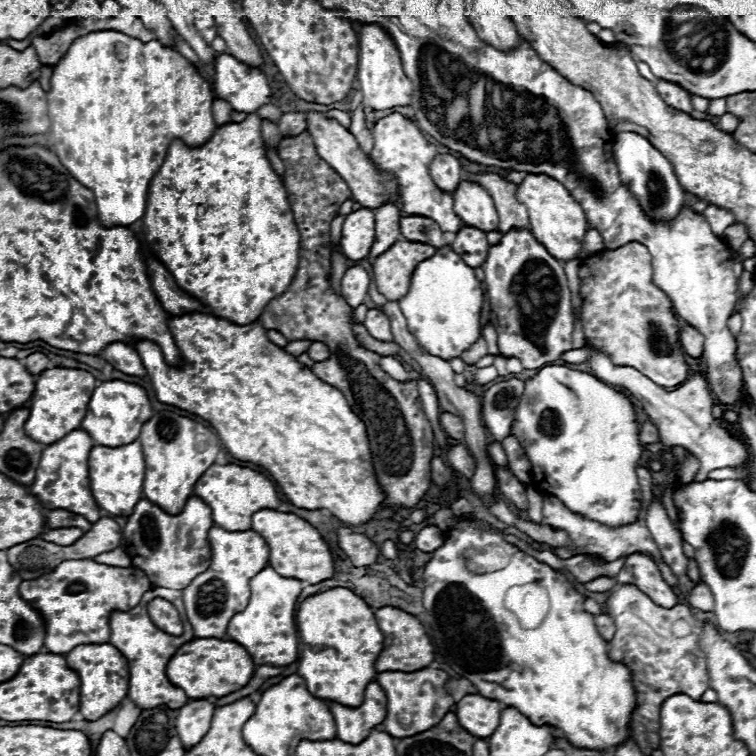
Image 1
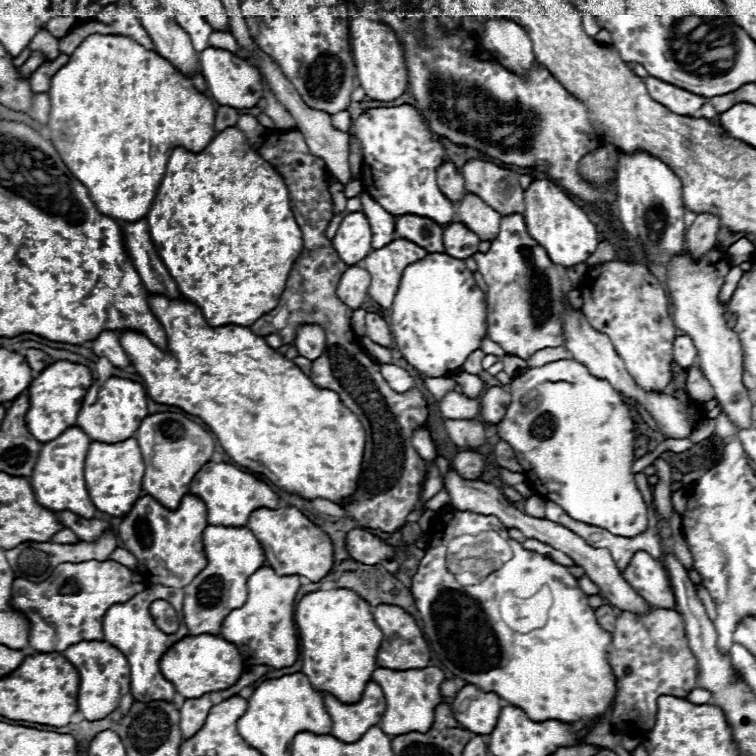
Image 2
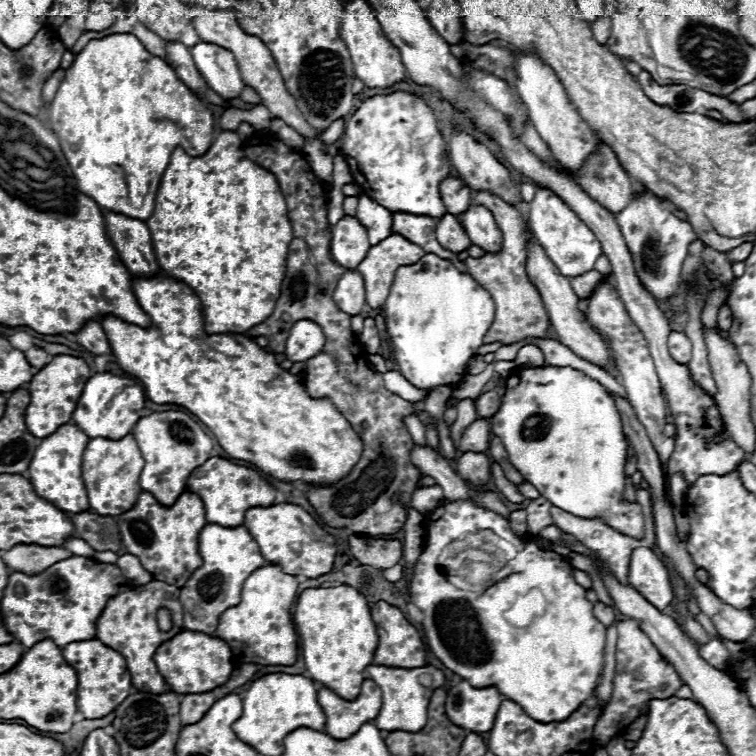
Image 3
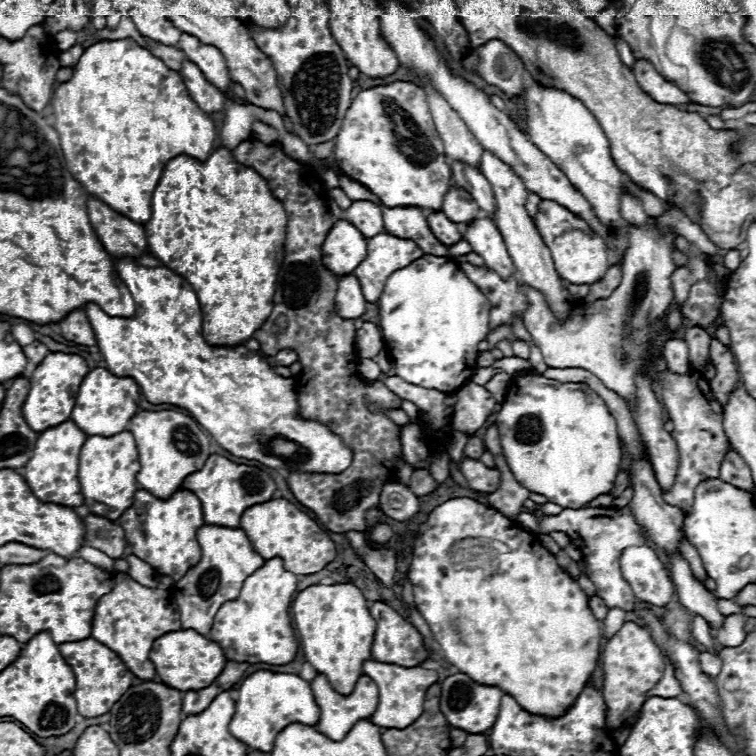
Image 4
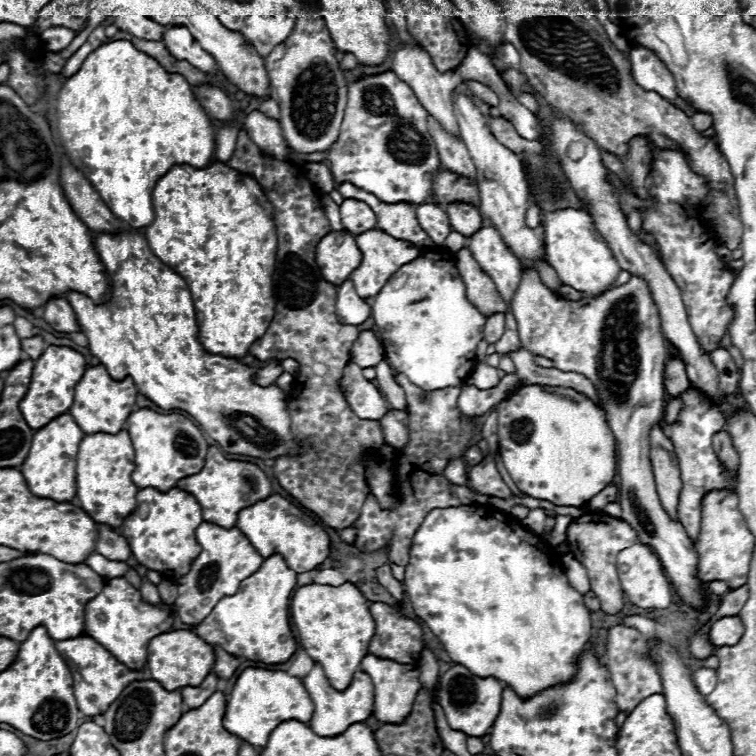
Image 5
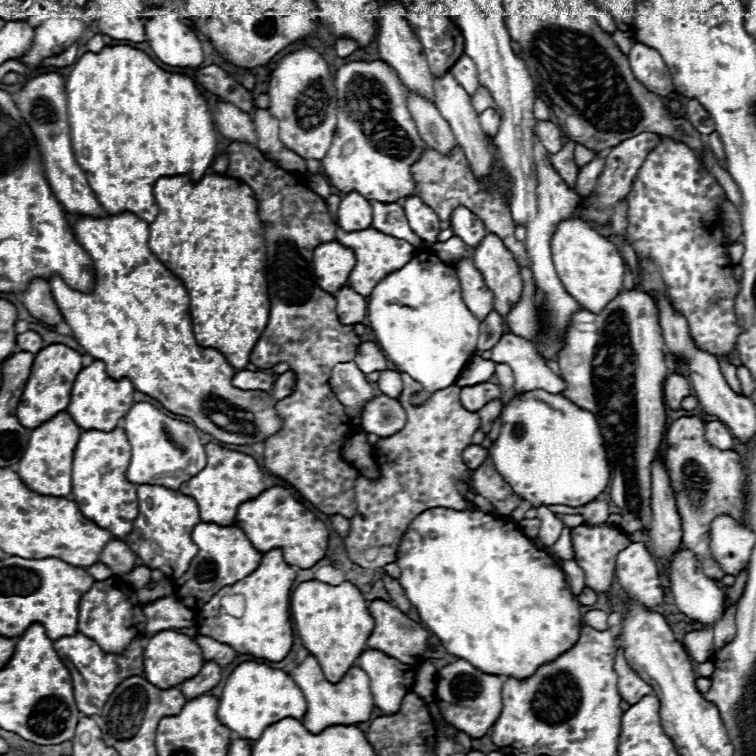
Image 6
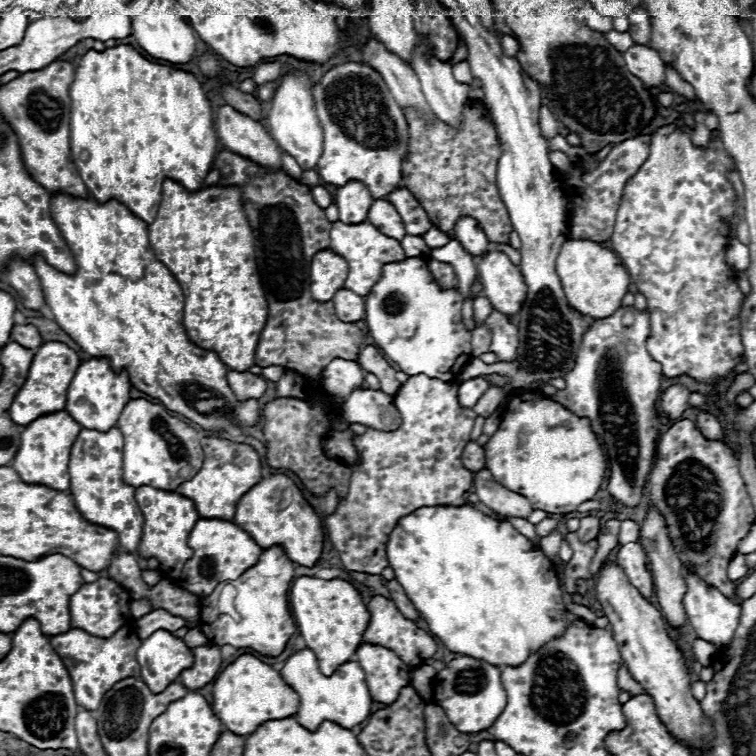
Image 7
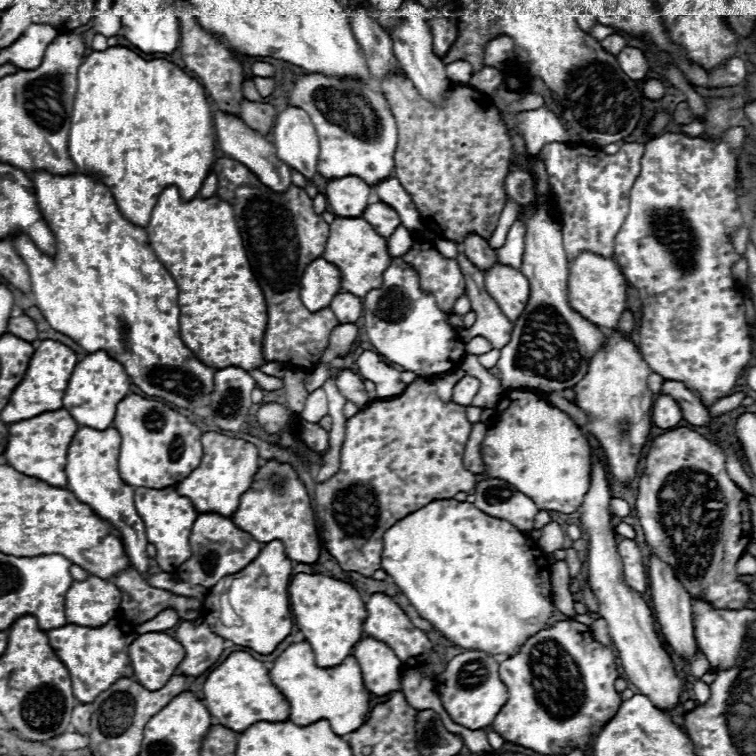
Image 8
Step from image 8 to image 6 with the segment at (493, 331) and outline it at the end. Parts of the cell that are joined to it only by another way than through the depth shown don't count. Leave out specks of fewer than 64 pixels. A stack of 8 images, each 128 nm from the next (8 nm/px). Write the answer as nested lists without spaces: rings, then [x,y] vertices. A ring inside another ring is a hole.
[[[512,332],[502,334],[498,344],[492,348],[492,360],[512,368],[518,392],[546,390],[550,394],[558,394],[566,388],[566,382],[552,374],[546,362],[536,354],[534,346]]]

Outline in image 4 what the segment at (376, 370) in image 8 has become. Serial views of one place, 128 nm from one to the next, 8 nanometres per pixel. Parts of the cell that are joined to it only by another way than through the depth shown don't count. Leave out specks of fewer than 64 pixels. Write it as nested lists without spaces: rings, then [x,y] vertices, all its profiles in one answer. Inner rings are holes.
[[[364,322],[364,326],[356,332],[354,346],[360,358],[376,358],[384,350],[384,338],[376,324]]]

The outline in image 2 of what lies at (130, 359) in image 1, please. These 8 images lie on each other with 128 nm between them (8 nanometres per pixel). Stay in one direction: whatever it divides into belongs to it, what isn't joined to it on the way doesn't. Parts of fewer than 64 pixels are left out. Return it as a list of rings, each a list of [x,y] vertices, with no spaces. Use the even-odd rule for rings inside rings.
[[[104,330],[102,334],[98,334],[98,338],[94,338],[90,342],[90,348],[96,356],[106,356],[114,366],[128,366],[128,356],[126,352],[122,350],[120,346],[120,340],[118,340],[118,334],[116,332],[110,332],[110,330]]]

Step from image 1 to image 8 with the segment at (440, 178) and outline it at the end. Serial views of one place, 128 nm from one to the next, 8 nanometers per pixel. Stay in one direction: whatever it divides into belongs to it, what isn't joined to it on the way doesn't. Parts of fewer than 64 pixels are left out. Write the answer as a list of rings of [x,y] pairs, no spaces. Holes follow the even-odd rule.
[[[470,234],[462,242],[462,252],[480,270],[490,270],[490,266],[494,266],[494,262],[496,262],[496,250],[488,246],[488,240],[484,240],[484,238],[476,236],[476,234]]]

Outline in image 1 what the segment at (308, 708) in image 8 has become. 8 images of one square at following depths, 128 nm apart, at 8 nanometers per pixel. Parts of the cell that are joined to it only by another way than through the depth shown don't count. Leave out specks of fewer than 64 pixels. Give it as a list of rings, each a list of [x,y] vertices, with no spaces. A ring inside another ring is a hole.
[[[378,682],[366,686],[364,702],[358,708],[330,702],[330,712],[336,722],[336,736],[348,744],[360,744],[374,726],[386,718],[386,694]]]

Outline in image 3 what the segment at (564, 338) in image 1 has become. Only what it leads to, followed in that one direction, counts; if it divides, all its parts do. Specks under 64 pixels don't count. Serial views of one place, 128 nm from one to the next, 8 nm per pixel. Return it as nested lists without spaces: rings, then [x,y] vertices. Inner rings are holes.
[[[484,190],[472,192],[472,200],[486,206],[494,214],[504,238],[502,250],[498,254],[484,254],[482,258],[464,260],[468,274],[490,292],[496,304],[496,316],[490,330],[484,336],[484,344],[492,344],[492,342],[514,344],[524,338],[546,338],[546,332],[550,328],[550,318],[544,310],[538,290],[528,282],[528,276],[526,276],[526,238],[528,236],[526,236],[526,230],[522,228],[522,214],[514,210],[508,202],[502,202],[498,196]]]

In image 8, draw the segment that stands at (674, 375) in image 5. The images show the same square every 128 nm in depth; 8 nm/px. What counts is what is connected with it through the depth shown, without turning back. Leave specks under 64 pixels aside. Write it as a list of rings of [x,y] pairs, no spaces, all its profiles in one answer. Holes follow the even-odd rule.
[[[666,394],[658,396],[654,400],[654,406],[652,406],[652,422],[654,426],[658,428],[674,428],[678,422],[682,420],[682,412],[680,412],[680,406]]]

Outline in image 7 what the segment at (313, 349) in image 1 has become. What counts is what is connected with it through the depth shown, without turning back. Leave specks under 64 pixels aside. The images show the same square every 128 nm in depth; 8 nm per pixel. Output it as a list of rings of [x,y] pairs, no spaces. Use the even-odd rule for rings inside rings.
[[[228,370],[226,380],[238,402],[246,402],[250,398],[260,398],[266,390],[266,380],[262,376],[250,374],[250,372],[236,372]]]

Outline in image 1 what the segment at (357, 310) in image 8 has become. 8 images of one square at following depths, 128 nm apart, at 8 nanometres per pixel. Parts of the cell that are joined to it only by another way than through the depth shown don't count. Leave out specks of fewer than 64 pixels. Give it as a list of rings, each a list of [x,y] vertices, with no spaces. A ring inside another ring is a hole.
[[[352,266],[342,276],[342,296],[344,300],[356,308],[364,302],[368,294],[368,286],[372,282],[372,276],[362,266]]]

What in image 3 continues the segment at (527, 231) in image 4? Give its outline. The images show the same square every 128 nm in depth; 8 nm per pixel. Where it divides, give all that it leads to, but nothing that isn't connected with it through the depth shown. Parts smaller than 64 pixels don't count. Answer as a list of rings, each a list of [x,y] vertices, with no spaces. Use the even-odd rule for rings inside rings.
[[[530,238],[530,242],[528,242],[526,272],[528,272],[530,282],[534,282],[538,294],[542,294],[542,302],[546,306],[546,312],[550,314],[550,324],[552,324],[556,336],[558,336],[558,342],[562,342],[576,356],[580,356],[580,358],[584,358],[584,360],[588,360],[592,364],[606,364],[608,362],[608,348],[602,342],[600,334],[588,324],[586,316],[578,310],[578,300],[580,298],[570,288],[568,278],[558,272],[558,268],[550,262],[550,258],[546,256],[546,252],[542,250],[542,246],[534,238]]]

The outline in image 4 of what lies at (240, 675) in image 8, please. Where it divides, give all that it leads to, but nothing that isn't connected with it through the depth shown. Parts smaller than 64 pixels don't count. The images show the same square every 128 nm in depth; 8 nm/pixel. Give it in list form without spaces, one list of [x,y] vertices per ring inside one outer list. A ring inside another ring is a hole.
[[[258,670],[240,684],[236,712],[228,724],[228,730],[246,746],[260,752],[270,752],[274,746],[274,738],[282,728],[286,728],[292,722],[314,726],[318,718],[320,708],[314,700],[310,682],[302,680],[296,674],[276,674],[268,670]]]

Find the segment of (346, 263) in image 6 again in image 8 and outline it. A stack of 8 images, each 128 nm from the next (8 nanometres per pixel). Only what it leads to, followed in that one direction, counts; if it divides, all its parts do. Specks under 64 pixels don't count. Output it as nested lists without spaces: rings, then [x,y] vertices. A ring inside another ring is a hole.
[[[316,258],[306,266],[302,274],[302,294],[300,300],[310,312],[318,312],[328,308],[332,298],[340,292],[340,270],[326,262],[324,258]]]

